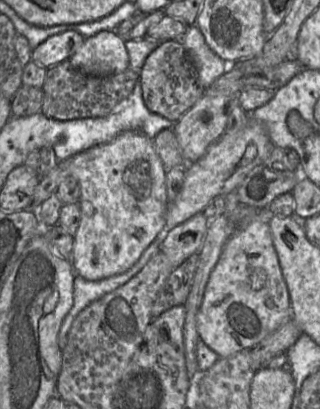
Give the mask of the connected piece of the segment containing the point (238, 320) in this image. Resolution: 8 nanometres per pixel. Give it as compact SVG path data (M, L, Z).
M255 220L234 233L213 268L197 314L200 339L219 358L250 350L292 319L290 296L269 222Z

